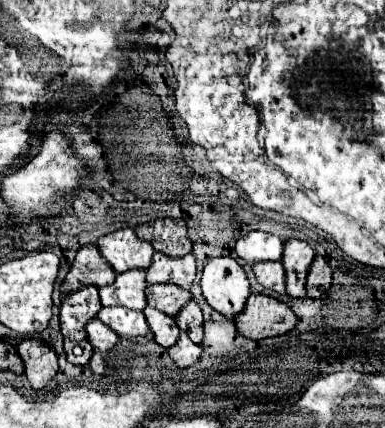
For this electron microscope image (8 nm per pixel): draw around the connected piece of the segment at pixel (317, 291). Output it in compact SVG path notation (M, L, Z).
M317 255L307 275L307 297L319 299L329 291L329 287L331 287L331 267L327 265L325 257Z

